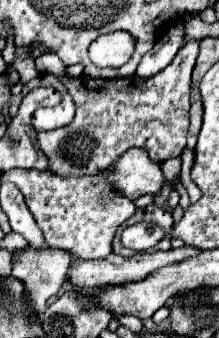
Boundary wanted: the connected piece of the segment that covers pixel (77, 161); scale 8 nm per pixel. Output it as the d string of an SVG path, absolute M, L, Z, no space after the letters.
M188 41L172 59L172 63L162 69L152 79L142 77L122 77L122 79L88 79L88 77L68 77L66 67L54 53L46 53L36 59L36 69L40 73L56 75L64 81L64 87L72 95L76 103L76 115L74 121L66 127L60 127L56 131L40 131L38 133L38 147L48 157L50 171L60 177L82 177L82 175L94 175L98 171L108 169L124 151L132 147L142 147L154 157L156 163L164 163L166 159L180 157L182 149L186 147L186 133L188 133L188 109L190 109L190 73L194 69L194 61L198 57L198 41Z

